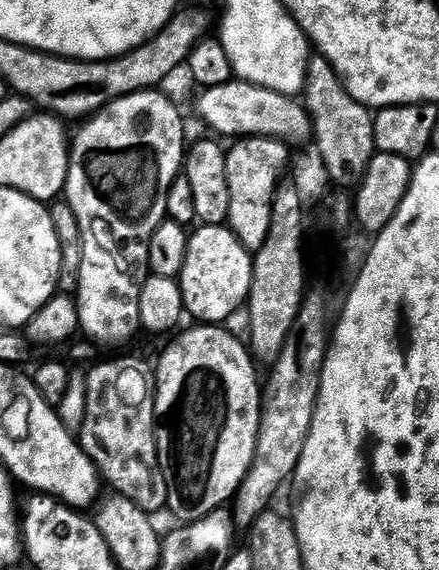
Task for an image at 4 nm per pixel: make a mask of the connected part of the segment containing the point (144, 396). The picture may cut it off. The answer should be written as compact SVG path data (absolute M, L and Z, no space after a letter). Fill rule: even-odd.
M110 359L107 363L95 362L94 368L89 368L86 377L86 392L88 405L84 425L80 432L80 442L91 459L98 474L103 480L111 483L113 490L132 501L147 513L163 510L168 501L168 485L160 465L157 449L156 422L154 418L154 392L156 390L156 375L142 359Z

